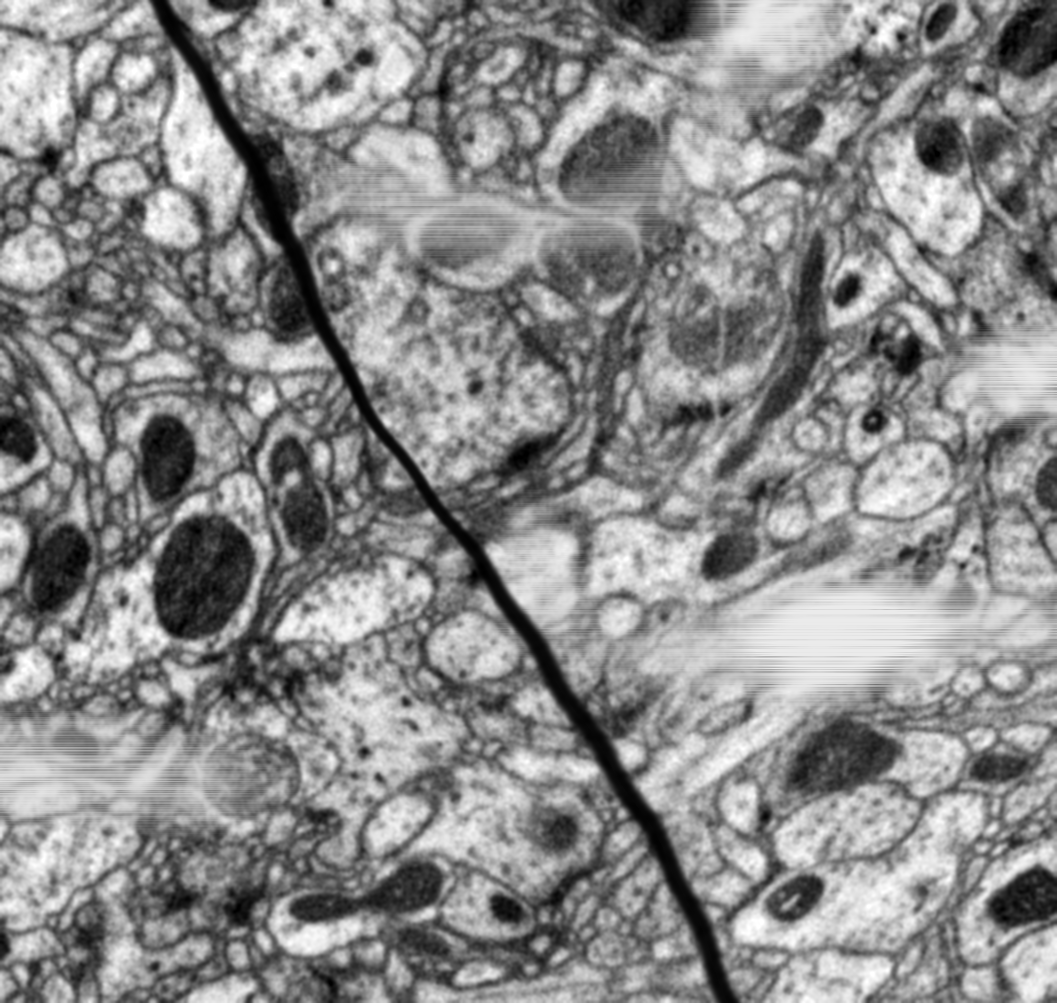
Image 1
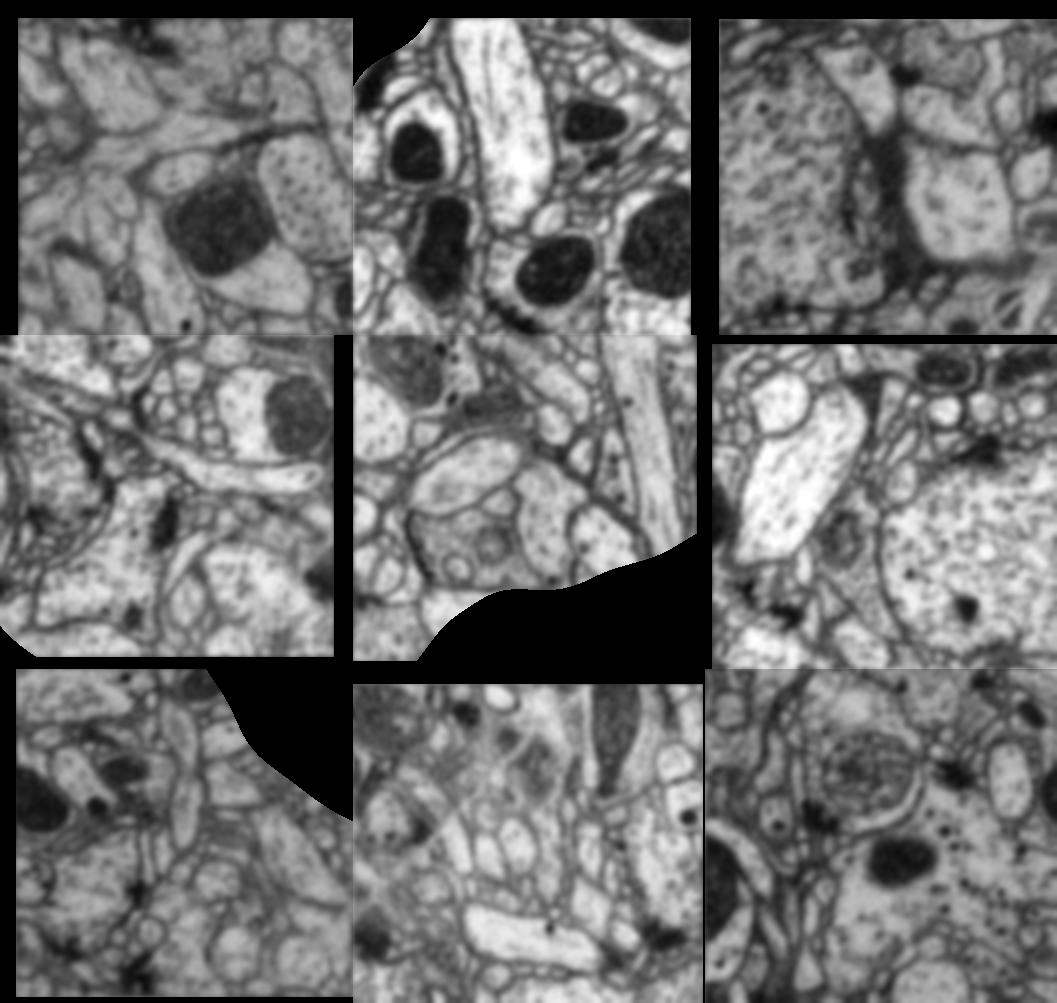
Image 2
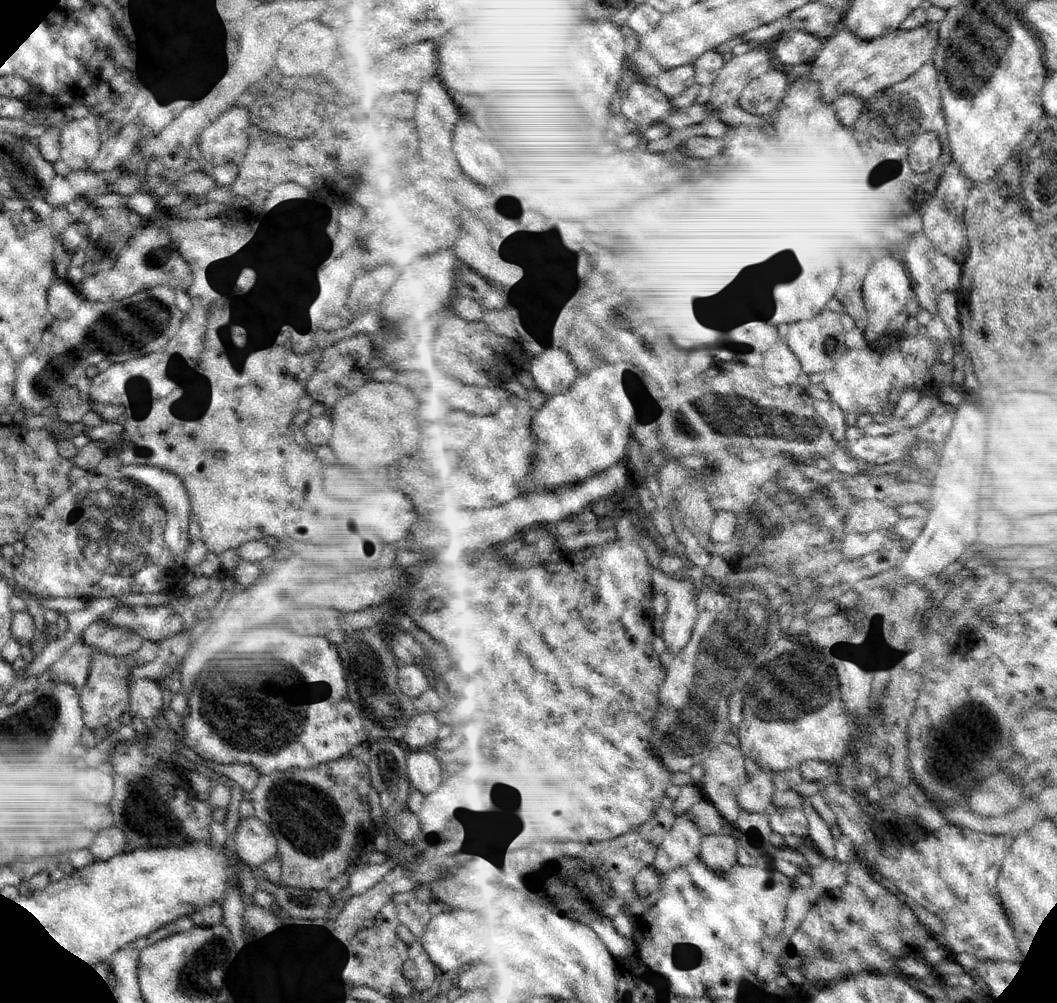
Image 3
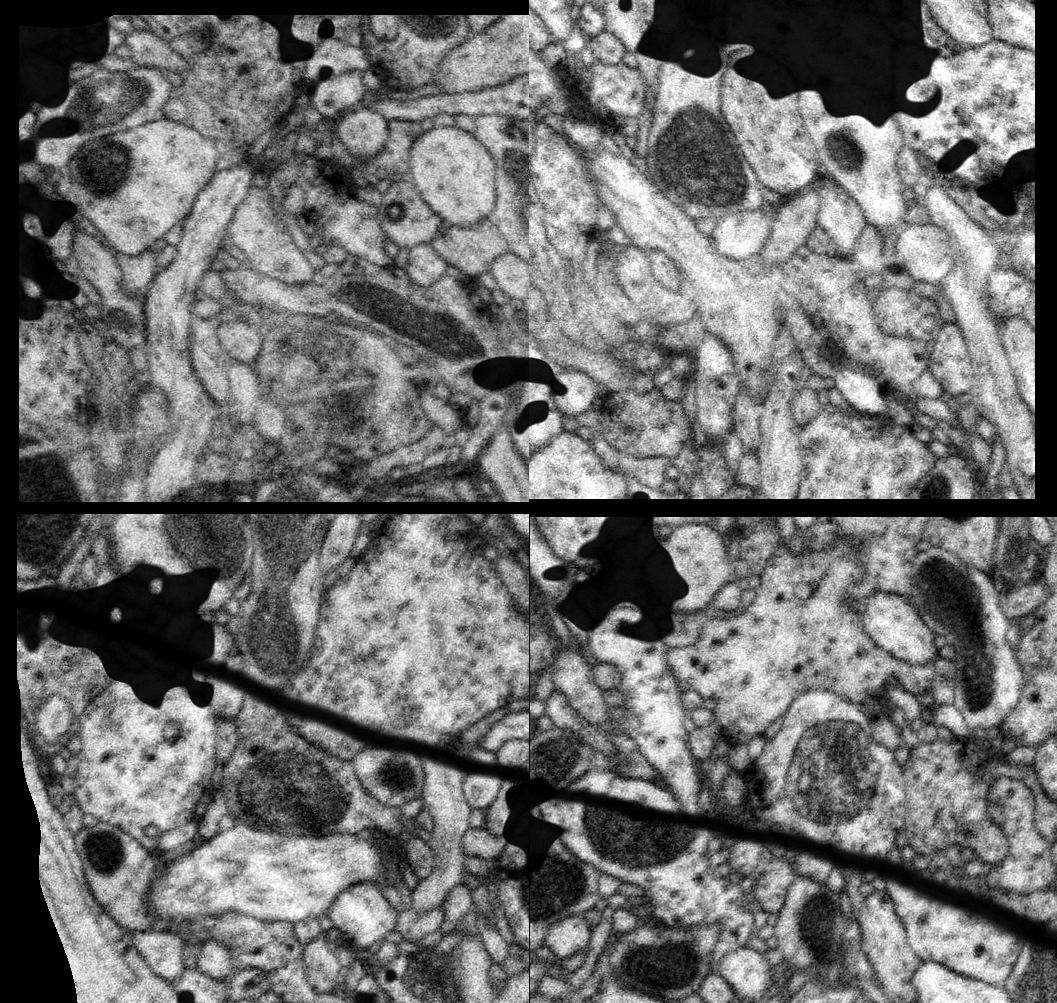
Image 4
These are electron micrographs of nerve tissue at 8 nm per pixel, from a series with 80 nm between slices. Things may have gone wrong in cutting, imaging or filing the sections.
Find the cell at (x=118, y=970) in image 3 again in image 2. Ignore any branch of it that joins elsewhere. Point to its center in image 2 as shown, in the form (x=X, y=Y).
(x=396, y=89)

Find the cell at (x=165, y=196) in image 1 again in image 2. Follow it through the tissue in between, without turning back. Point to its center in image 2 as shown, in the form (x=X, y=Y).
(x=780, y=401)

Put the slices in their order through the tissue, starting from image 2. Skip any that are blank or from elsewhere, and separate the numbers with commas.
2, 3, 4, 1

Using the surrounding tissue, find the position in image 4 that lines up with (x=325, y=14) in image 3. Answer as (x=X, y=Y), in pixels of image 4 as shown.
(x=927, y=213)

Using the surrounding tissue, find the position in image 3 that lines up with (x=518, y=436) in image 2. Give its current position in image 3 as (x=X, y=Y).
(x=781, y=120)

